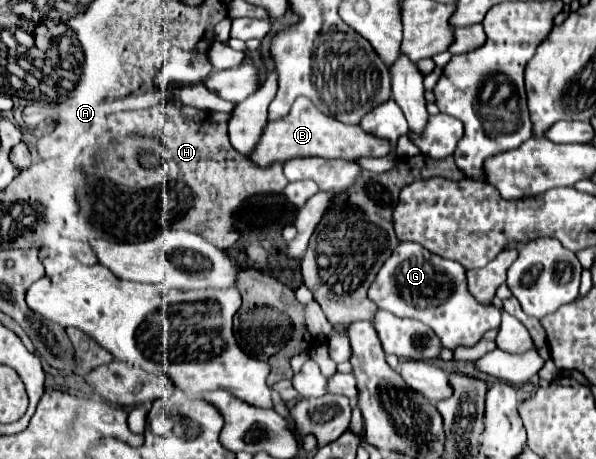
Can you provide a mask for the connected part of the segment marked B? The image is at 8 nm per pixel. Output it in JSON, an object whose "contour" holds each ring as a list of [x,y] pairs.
{"contour":[[[300,96],[284,118],[268,120],[268,124],[264,126],[260,134],[260,140],[248,154],[248,160],[260,168],[268,168],[274,162],[286,162],[298,156],[324,156],[324,158],[354,160],[356,156],[386,156],[386,154],[388,154],[388,144],[380,144],[380,140],[362,132],[360,126],[340,124],[338,120],[324,116],[308,98]]]}

